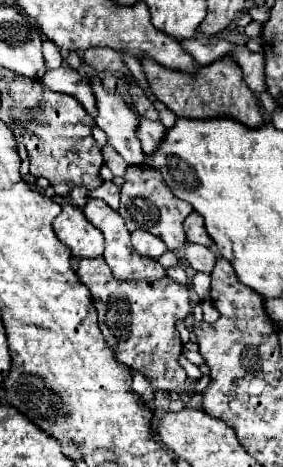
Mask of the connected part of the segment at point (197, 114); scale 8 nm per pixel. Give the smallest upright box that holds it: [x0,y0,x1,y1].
[139,55,263,127]

